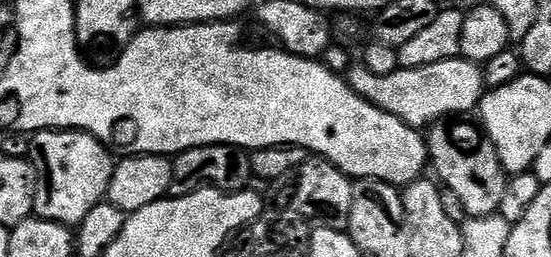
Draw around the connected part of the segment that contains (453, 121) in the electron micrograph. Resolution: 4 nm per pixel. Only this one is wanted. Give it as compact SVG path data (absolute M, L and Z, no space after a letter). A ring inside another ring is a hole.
M451 117L432 123L426 132L427 154L434 174L444 188L457 193L467 217L485 217L498 212L501 196L509 178L497 157L497 149L478 122L470 123L467 117Z

